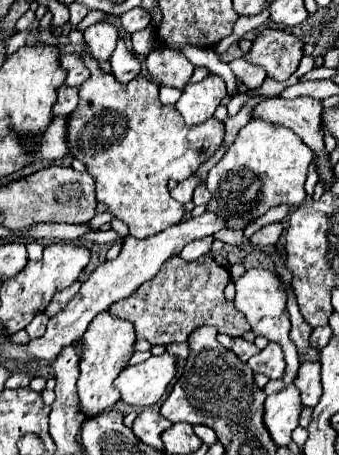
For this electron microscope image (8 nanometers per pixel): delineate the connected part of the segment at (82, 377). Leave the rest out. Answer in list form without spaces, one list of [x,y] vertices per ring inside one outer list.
[[[107,310],[99,314],[87,332],[83,334],[83,344],[79,348],[79,380],[77,380],[77,392],[79,392],[79,410],[85,416],[99,414],[107,408],[111,408],[119,400],[119,392],[113,386],[113,380],[119,376],[119,372],[127,366],[127,360],[133,354],[133,344],[135,344],[135,330],[131,322],[119,320],[111,316]]]

